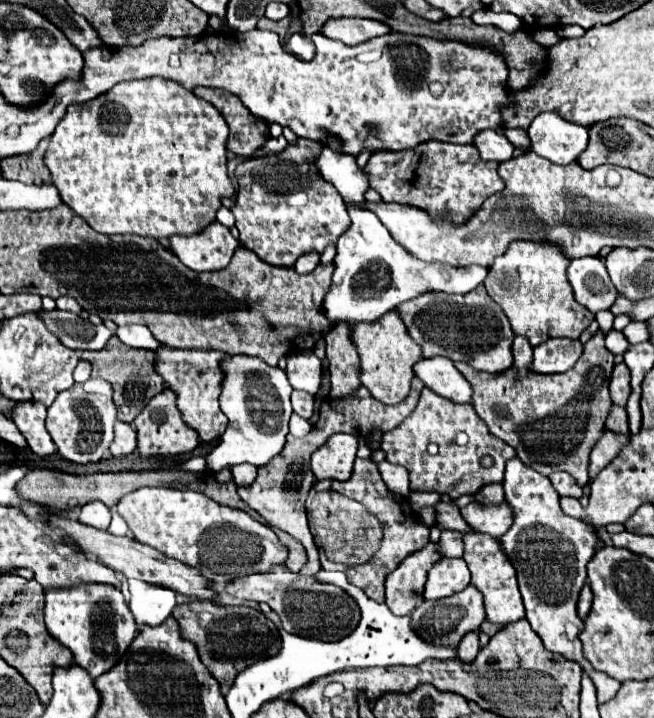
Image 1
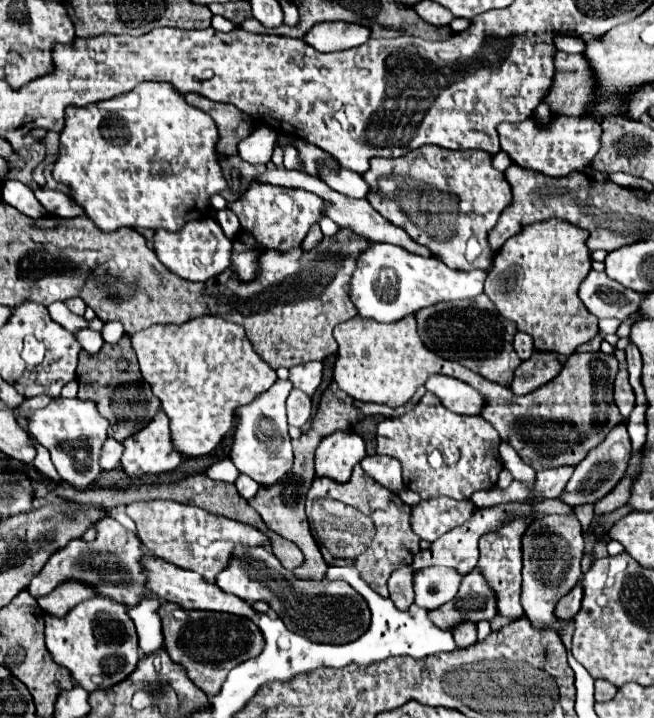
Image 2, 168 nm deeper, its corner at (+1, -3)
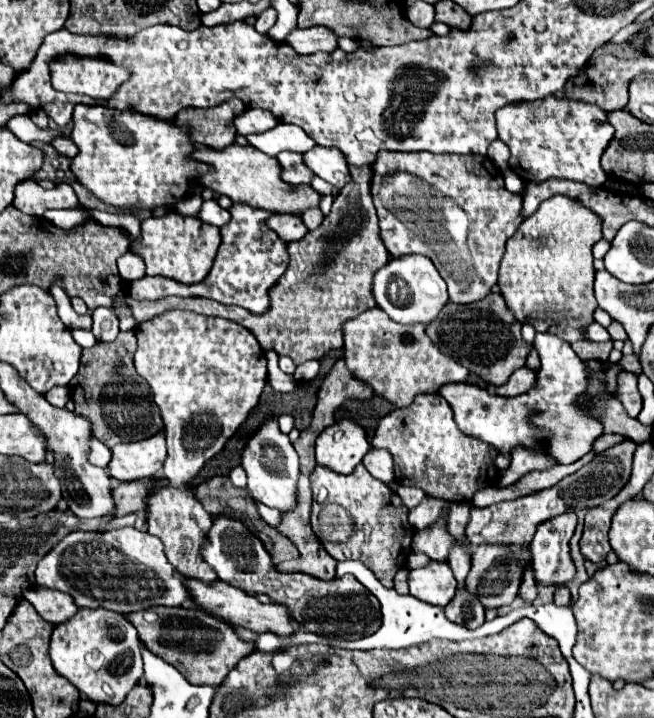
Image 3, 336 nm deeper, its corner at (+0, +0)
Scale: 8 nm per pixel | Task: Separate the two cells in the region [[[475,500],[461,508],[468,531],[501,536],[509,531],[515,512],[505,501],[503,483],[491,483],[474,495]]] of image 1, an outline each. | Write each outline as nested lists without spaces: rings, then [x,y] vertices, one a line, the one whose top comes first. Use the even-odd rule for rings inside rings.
[[[491,483],[481,488],[474,495],[475,502],[482,504],[497,504],[505,500],[503,483]]]
[[[505,500],[497,504],[482,504],[473,501],[461,508],[462,518],[468,531],[501,536],[509,531],[515,512]]]

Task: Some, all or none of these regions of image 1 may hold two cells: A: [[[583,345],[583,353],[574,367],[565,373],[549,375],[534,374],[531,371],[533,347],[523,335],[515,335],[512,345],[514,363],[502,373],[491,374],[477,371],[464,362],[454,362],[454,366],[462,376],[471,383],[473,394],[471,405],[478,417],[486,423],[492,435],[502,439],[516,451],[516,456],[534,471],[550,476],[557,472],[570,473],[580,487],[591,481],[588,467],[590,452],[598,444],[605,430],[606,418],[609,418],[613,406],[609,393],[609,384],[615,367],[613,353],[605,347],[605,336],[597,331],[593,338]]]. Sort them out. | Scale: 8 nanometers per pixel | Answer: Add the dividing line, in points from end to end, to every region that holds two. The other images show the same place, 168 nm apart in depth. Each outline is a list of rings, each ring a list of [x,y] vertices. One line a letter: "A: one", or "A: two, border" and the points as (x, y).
A: one

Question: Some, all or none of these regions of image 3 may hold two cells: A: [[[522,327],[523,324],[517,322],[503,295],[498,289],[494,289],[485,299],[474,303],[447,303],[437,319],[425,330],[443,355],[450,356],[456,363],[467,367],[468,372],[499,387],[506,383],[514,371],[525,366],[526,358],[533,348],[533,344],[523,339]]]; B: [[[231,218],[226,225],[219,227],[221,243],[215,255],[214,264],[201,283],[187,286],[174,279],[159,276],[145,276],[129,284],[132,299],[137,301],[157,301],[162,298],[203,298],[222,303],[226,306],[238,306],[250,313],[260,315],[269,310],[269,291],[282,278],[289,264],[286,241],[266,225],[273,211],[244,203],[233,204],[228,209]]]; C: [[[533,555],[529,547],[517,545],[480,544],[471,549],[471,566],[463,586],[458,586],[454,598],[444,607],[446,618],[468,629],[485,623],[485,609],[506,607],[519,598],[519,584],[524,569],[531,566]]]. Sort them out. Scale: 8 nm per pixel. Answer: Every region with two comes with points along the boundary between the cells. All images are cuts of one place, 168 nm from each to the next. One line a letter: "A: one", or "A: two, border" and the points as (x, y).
A: one
B: one
C: two, border (463, 586), (473, 592), (485, 608)

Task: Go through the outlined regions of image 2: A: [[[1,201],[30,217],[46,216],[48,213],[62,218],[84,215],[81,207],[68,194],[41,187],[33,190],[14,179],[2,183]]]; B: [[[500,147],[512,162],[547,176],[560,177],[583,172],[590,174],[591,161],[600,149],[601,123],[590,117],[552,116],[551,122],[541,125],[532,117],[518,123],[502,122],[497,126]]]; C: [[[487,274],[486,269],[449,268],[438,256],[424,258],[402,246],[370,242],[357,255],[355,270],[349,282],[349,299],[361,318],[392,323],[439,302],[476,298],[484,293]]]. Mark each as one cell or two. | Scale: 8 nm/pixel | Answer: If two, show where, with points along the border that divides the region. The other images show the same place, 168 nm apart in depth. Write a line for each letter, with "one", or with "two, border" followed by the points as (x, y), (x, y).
A: two, border (34, 190), (35, 199), (47, 213)
B: one
C: one

